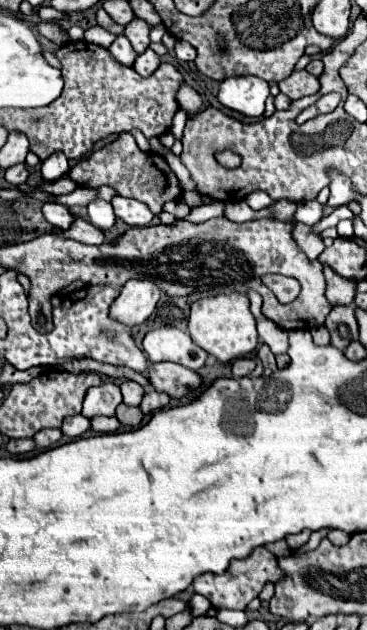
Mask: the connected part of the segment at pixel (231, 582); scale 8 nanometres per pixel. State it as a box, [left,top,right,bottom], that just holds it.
[193,548,285,610]

